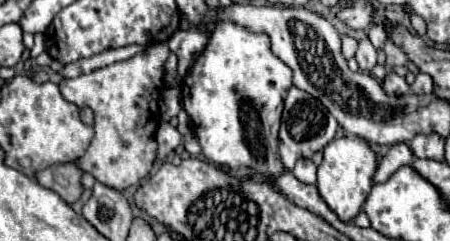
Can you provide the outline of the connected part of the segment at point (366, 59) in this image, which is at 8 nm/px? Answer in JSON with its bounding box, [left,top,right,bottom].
[356,39,376,71]

